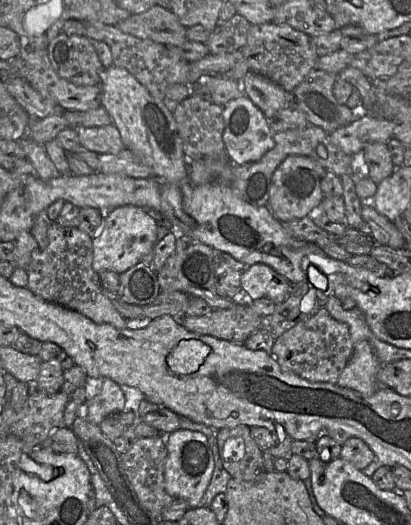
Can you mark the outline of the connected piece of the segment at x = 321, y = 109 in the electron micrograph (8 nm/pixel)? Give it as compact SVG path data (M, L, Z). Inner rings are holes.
M339 49L332 54L318 57L315 67L292 92L294 106L305 114L310 126L330 133L354 120L354 113L346 105L339 104L333 94L333 86L339 73L350 64L353 56Z

